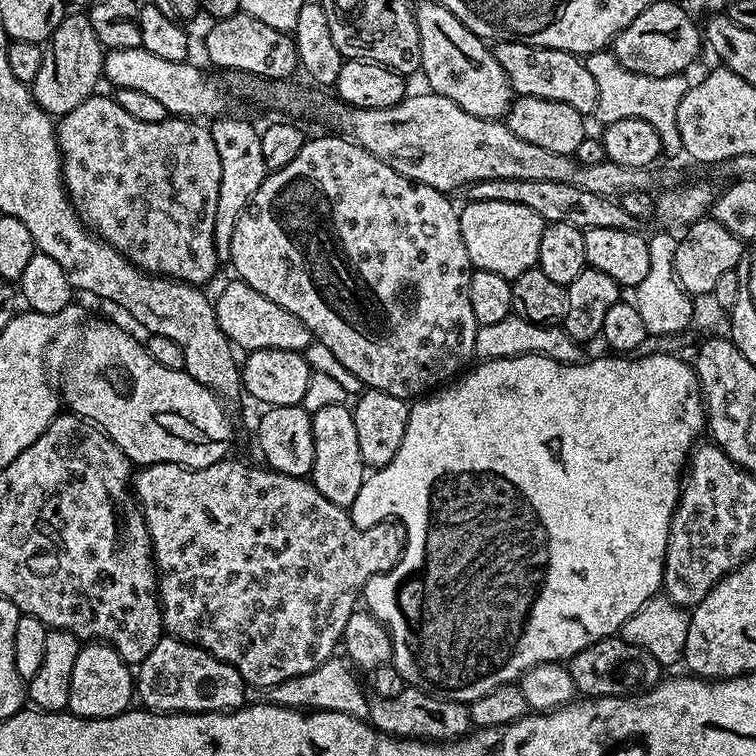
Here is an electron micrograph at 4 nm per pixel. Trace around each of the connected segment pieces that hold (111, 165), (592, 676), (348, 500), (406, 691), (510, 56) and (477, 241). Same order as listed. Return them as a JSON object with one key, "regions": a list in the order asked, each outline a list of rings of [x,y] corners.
{"regions":[[[[100,95],[86,98],[82,106],[74,106],[56,124],[56,141],[64,161],[64,187],[72,205],[101,240],[123,252],[130,263],[144,272],[204,286],[218,267],[214,226],[218,186],[222,186],[222,162],[218,162],[211,131],[192,118],[141,122],[126,114],[111,95]]],[[[619,635],[593,639],[592,643],[587,644],[586,650],[575,653],[567,665],[577,693],[584,698],[637,696],[655,688],[662,679],[662,666],[654,654],[646,654],[646,650],[630,646],[630,642],[621,640]]],[[[347,403],[328,405],[311,413],[311,417],[314,434],[314,466],[310,473],[312,484],[318,494],[322,494],[322,498],[330,498],[334,506],[351,509],[366,475],[362,450],[358,450],[358,430],[354,430],[352,408]]],[[[405,686],[398,698],[382,700],[373,699],[368,706],[368,720],[372,727],[384,732],[387,736],[396,736],[399,740],[427,740],[443,742],[458,740],[468,735],[473,727],[467,704],[453,700],[441,700],[439,696]]],[[[502,40],[495,45],[498,66],[506,70],[506,78],[516,96],[546,98],[550,102],[566,102],[574,110],[585,114],[595,113],[598,102],[598,86],[590,70],[586,70],[583,59],[571,52],[534,46],[517,40]]],[[[477,200],[465,203],[465,205],[465,208],[461,207],[459,209],[460,229],[462,230],[462,242],[466,242],[466,254],[470,254],[470,262],[473,269],[490,270],[494,274],[502,274],[508,280],[513,281],[518,274],[537,267],[538,246],[542,246],[542,234],[544,233],[546,222],[538,214],[534,214],[534,210],[530,210],[530,206],[518,206],[514,202],[478,202]]]]}

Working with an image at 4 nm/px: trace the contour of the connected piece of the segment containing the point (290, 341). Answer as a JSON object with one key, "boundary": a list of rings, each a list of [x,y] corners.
{"boundary":[[[232,278],[232,281],[214,296],[214,307],[218,326],[222,326],[222,334],[232,341],[237,349],[244,348],[245,353],[254,350],[290,350],[303,353],[314,340],[312,331],[290,310],[282,310],[278,302],[270,302],[266,294],[258,294],[254,286],[245,280]]]}

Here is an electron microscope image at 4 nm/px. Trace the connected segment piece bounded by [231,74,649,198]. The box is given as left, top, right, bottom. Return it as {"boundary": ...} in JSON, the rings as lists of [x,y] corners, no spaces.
{"boundary":[[[236,74],[231,77],[232,84],[238,91],[246,94],[252,100],[261,100],[264,104],[270,104],[274,108],[281,108],[284,112],[301,112],[304,116],[313,116],[316,120],[321,120],[324,124],[329,124],[329,129],[335,130],[339,135],[349,139],[353,144],[362,146],[370,154],[374,154],[374,158],[378,158],[382,162],[386,162],[386,166],[390,166],[394,170],[398,170],[398,174],[402,174],[406,178],[410,178],[416,184],[425,184],[426,186],[434,186],[439,192],[445,194],[452,194],[455,188],[460,190],[467,189],[468,185],[474,182],[482,182],[490,178],[534,178],[541,182],[566,182],[570,186],[578,186],[578,190],[590,190],[590,194],[602,194],[603,196],[611,196],[619,198],[626,192],[635,192],[643,189],[644,184],[648,180],[649,173],[639,168],[627,168],[626,166],[618,166],[608,159],[598,162],[594,166],[586,166],[580,160],[576,159],[575,155],[563,156],[562,154],[554,154],[554,150],[545,150],[543,146],[534,146],[534,142],[526,142],[526,138],[518,138],[518,134],[514,134],[514,130],[508,128],[507,123],[503,119],[487,120],[486,118],[478,118],[474,114],[466,114],[466,110],[462,110],[462,106],[458,106],[454,102],[450,102],[450,98],[445,96],[437,96],[435,94],[427,94],[428,96],[412,96],[412,94],[405,95],[402,102],[398,102],[398,106],[390,106],[389,108],[363,108],[362,106],[350,106],[344,103],[339,96],[329,94],[324,90],[312,90],[316,92],[307,92],[304,88],[299,88],[298,85],[292,84],[296,82],[289,82],[288,80],[265,80],[259,76],[250,76],[247,74]]]}

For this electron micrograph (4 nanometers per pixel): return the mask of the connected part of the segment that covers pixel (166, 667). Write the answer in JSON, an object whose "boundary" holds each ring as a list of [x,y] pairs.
{"boundary":[[[165,635],[138,665],[134,692],[149,712],[230,712],[244,707],[244,680],[226,662],[184,640]]]}

